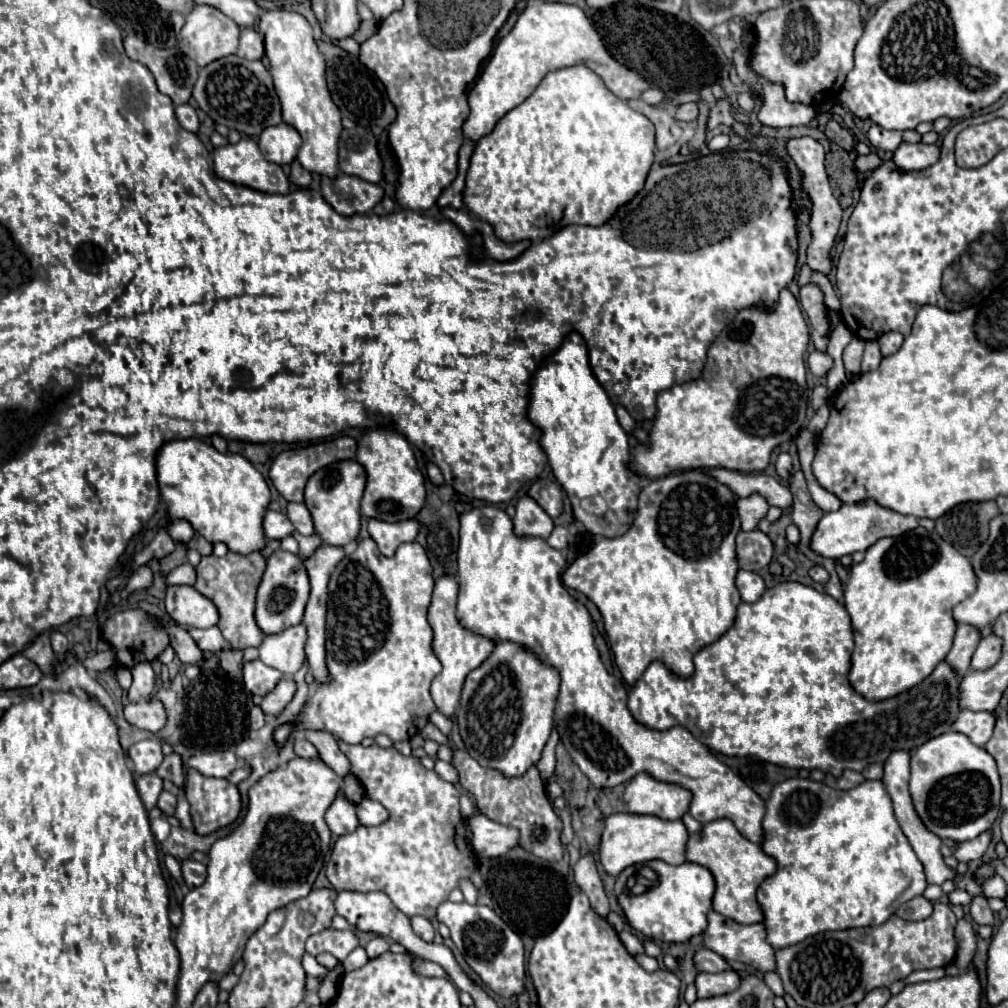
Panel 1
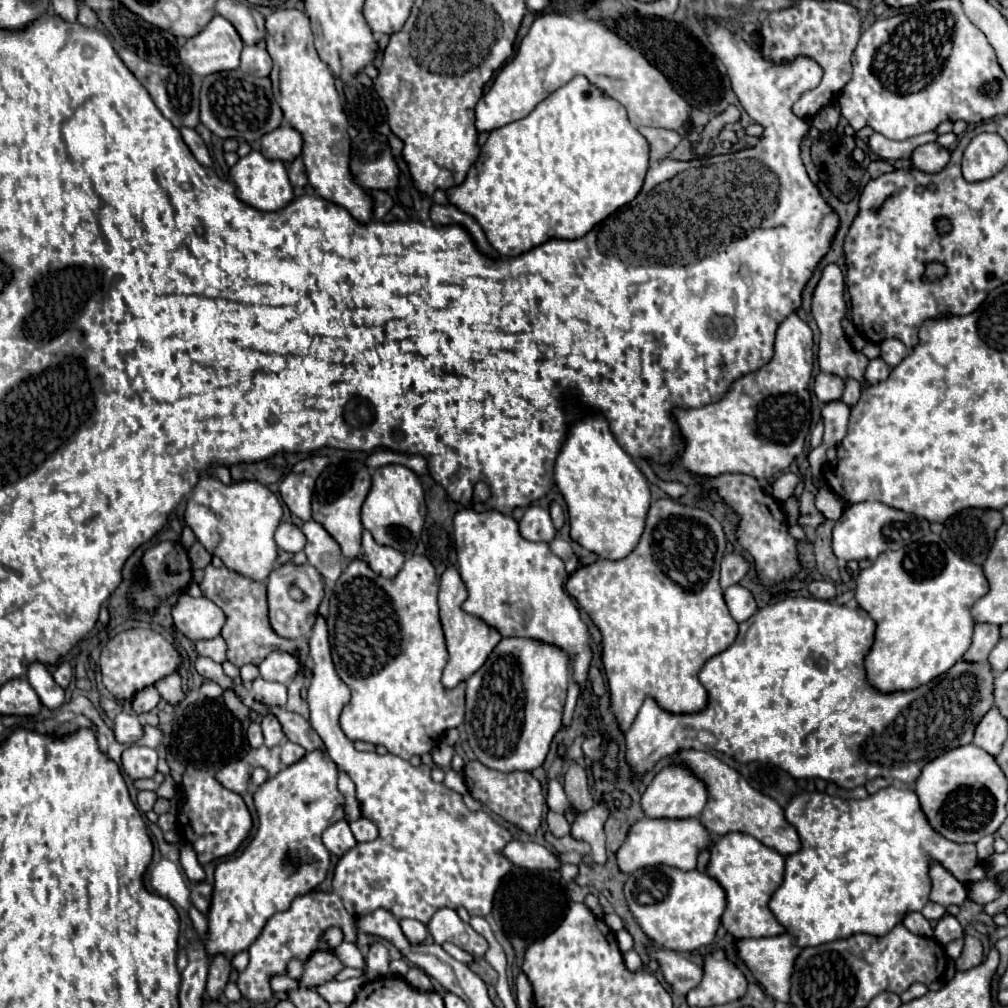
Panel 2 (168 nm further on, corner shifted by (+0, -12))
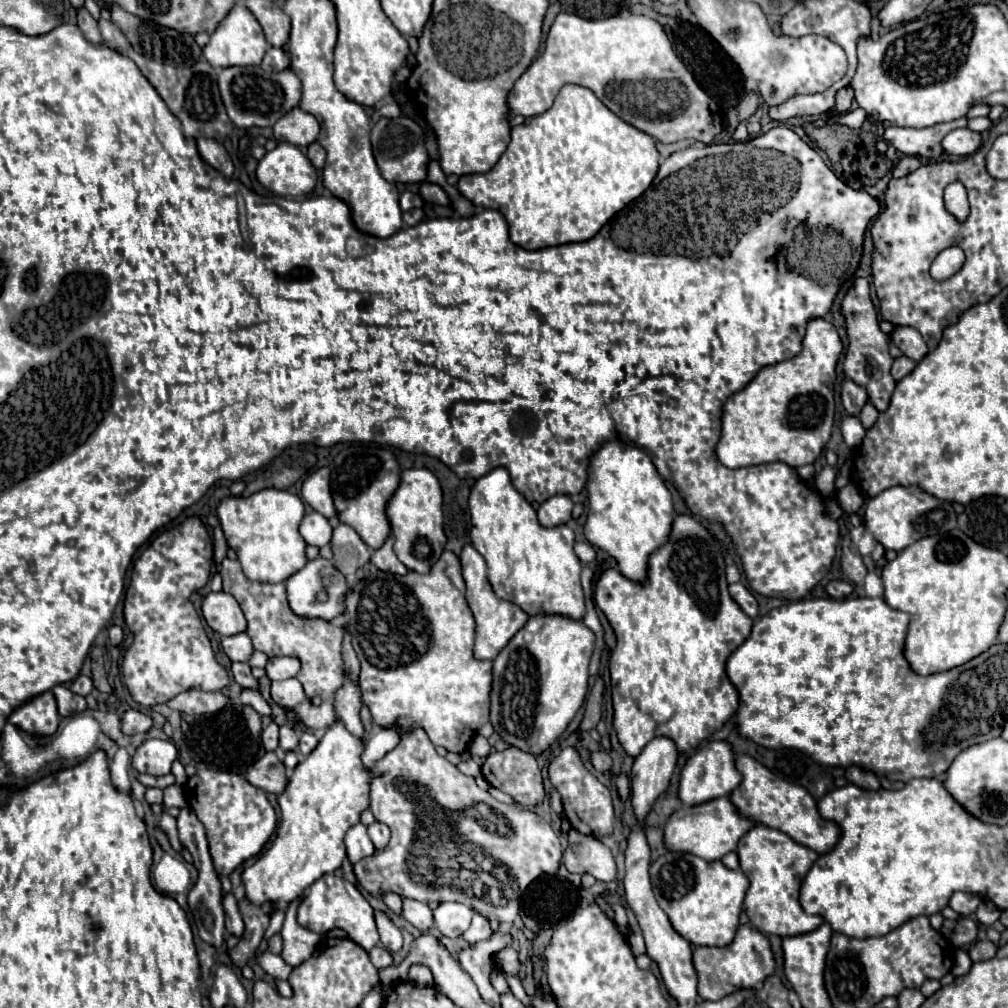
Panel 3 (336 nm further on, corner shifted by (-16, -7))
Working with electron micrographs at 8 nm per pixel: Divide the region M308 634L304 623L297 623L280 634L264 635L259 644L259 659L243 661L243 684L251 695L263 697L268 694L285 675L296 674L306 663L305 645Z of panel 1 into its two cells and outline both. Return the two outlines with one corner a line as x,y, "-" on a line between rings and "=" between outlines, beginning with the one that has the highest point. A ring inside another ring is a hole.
297,623
280,634
264,635
259,644
259,659
285,675
296,674
306,663
308,634
304,623
=
262,660
243,661
243,684
251,695
263,697
268,694
285,674
266,666

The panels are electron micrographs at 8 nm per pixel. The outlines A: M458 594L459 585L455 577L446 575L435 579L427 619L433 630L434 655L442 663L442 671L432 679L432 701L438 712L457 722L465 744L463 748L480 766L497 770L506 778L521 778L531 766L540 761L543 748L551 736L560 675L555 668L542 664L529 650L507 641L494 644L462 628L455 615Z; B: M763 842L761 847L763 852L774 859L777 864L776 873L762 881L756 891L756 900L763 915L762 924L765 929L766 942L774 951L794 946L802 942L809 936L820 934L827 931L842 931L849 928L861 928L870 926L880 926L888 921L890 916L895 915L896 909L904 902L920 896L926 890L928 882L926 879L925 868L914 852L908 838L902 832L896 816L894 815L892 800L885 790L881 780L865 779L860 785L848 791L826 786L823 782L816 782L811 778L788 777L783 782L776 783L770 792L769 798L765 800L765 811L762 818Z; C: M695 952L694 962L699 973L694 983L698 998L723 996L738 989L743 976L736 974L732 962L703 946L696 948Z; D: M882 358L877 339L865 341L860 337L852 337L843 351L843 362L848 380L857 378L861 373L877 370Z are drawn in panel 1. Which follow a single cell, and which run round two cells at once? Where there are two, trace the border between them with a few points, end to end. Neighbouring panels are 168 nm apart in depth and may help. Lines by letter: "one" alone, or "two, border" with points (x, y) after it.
A: two, border (495, 644), (489, 656), (465, 677), (460, 690), (458, 705), (454, 711), (454, 719)
B: one
C: two, border (734, 968), (718, 972), (702, 971), (699, 973)
D: two, border (865, 341), (860, 359), (861, 372)

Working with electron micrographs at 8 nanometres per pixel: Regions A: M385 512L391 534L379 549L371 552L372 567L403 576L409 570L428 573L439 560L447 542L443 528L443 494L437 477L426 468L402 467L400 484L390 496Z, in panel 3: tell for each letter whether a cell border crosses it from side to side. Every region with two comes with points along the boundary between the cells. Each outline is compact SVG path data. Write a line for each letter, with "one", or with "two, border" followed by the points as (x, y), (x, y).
A: two, border (392, 533), (393, 553), (408, 570)

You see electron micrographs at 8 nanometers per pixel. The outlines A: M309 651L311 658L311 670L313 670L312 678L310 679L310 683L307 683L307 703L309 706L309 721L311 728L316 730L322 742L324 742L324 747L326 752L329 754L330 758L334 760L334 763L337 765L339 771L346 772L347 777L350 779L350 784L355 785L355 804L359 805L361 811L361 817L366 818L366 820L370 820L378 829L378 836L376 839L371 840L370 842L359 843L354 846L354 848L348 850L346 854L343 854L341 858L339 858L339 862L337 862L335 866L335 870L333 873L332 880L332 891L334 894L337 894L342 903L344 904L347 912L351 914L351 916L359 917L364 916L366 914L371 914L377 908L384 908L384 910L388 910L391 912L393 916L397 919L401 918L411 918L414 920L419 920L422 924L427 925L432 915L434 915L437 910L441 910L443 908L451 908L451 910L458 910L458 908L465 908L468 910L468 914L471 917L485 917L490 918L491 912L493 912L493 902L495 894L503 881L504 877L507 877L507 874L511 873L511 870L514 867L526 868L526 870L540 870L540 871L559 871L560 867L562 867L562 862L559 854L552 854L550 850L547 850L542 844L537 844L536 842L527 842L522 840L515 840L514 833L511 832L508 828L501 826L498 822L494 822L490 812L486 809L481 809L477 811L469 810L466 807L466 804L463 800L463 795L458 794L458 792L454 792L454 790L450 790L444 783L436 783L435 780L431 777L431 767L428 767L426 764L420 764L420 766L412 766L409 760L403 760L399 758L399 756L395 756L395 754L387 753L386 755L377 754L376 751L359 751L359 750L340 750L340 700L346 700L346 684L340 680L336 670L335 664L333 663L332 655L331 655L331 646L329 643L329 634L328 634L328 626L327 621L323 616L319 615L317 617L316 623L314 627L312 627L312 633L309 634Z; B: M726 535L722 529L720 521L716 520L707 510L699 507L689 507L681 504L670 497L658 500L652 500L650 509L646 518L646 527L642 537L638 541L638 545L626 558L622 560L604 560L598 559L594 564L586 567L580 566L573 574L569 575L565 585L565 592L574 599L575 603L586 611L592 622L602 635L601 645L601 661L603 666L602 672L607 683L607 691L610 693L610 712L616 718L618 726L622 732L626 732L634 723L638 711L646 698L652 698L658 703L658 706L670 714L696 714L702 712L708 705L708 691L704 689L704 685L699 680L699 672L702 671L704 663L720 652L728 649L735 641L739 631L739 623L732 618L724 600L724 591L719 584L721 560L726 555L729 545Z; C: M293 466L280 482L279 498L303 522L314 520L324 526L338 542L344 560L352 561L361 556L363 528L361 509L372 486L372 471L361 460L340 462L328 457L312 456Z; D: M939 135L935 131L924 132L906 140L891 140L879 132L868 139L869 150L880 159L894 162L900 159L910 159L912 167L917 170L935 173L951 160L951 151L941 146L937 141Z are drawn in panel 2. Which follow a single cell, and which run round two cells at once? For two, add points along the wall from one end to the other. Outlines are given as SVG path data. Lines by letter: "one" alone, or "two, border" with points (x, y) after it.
A: two, border (514, 840), (502, 852), (515, 866)
B: one
C: two, border (329, 461), (315, 479), (310, 498), (310, 513), (313, 519)
D: two, border (936, 141), (932, 140), (920, 145), (911, 154), (910, 159)

